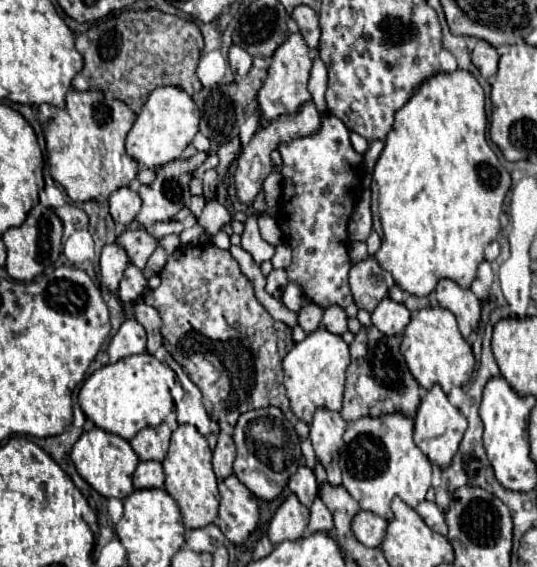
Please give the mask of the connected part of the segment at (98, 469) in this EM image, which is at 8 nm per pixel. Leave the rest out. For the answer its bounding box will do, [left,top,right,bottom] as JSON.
[71,427,139,499]

